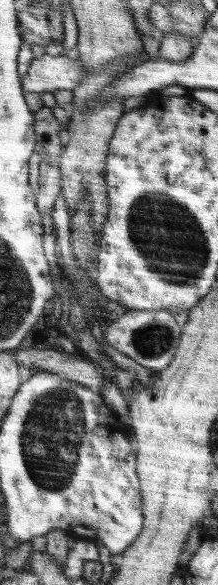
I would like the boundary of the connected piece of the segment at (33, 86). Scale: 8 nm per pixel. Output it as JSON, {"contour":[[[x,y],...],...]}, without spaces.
{"contour":[[[44,54],[42,58],[32,60],[23,79],[23,88],[25,92],[39,94],[56,89],[72,91],[89,73],[89,69],[82,67],[80,60]]]}

